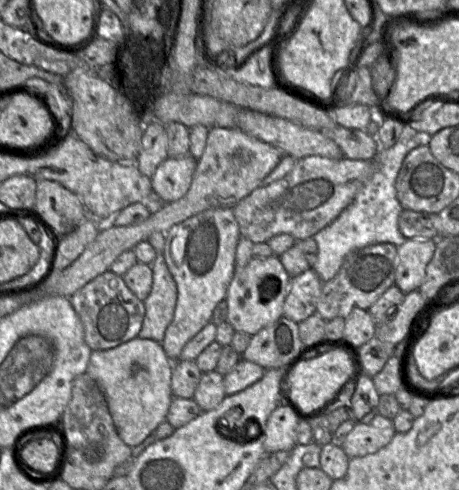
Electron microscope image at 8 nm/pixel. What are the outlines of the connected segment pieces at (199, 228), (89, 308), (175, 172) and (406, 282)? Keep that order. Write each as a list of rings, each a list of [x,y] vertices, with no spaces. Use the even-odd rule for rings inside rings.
[[[231,208],[208,209],[172,226],[166,233],[163,256],[177,285],[177,302],[173,320],[167,327],[161,344],[172,362],[179,361],[186,343],[211,322],[216,305],[226,300],[227,290],[235,271],[236,249],[241,237],[239,224]]]
[[[106,271],[76,291],[70,302],[79,316],[86,344],[95,350],[119,346],[138,336],[145,316],[144,302],[127,287],[122,276]]]
[[[190,154],[183,157],[168,157],[156,169],[152,189],[166,203],[175,202],[190,189],[198,160]]]
[[[407,239],[397,247],[395,285],[401,291],[408,293],[418,290],[435,248],[435,239]]]

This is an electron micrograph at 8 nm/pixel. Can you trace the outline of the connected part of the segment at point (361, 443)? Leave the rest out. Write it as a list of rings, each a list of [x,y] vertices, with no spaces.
[[[377,413],[369,422],[356,423],[341,446],[349,458],[375,453],[396,434],[393,419]]]

